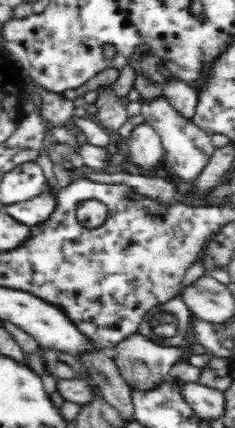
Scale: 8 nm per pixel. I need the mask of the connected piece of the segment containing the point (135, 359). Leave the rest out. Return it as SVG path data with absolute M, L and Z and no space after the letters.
M138 333L126 338L121 344L110 350L110 353L112 359L120 368L120 374L122 374L126 383L129 386L138 386L138 388L150 388L167 379L168 370L176 361L195 355L213 355L210 349L206 349L200 343L190 343L186 347L184 345L181 347L163 347Z

